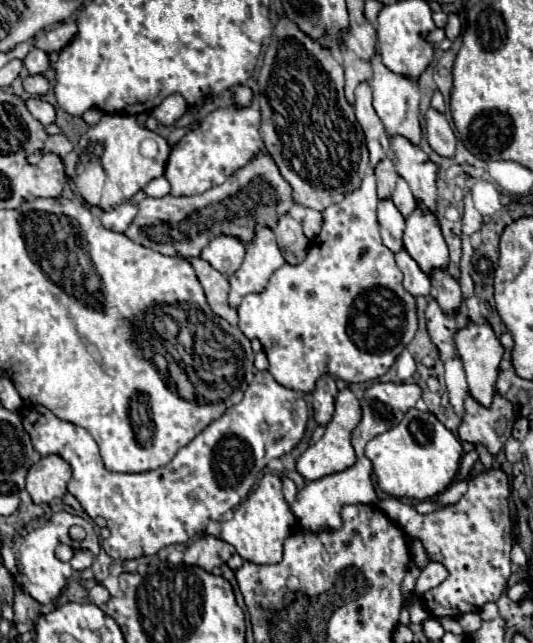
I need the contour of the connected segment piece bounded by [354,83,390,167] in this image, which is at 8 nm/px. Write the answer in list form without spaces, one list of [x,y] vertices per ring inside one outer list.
[[[360,83],[356,87],[354,109],[356,109],[356,119],[364,129],[368,149],[370,149],[370,165],[374,167],[380,159],[388,157],[390,147],[388,147],[386,129],[384,129],[380,117],[376,115],[374,107],[372,107],[372,89],[368,83]]]

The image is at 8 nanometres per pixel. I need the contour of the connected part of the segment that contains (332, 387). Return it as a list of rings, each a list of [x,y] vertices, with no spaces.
[[[322,375],[316,381],[316,389],[314,389],[314,419],[318,425],[326,425],[332,419],[334,413],[334,397],[336,397],[338,389],[334,383],[334,377],[330,375]]]

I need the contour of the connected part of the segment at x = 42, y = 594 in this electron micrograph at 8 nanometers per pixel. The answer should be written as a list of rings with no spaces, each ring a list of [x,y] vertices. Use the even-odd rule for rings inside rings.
[[[66,511],[54,513],[42,527],[32,529],[32,531],[24,537],[24,541],[22,541],[22,545],[20,545],[20,567],[22,567],[22,571],[24,571],[24,575],[26,575],[26,585],[30,585],[26,591],[28,591],[30,597],[32,597],[34,601],[38,601],[40,605],[48,605],[48,603],[52,603],[54,599],[58,599],[60,593],[64,591],[68,579],[70,579],[72,573],[74,573],[72,567],[70,567],[70,563],[62,563],[60,559],[56,559],[54,549],[56,549],[60,543],[64,543],[64,545],[68,545],[68,547],[86,547],[86,549],[90,549],[94,555],[98,555],[98,551],[100,551],[100,543],[98,543],[98,537],[96,537],[96,533],[94,533],[94,527],[92,527],[86,519],[76,517],[76,515],[72,515],[72,513],[66,513]],[[72,525],[84,525],[84,529],[86,529],[86,533],[88,533],[84,541],[72,541],[72,539],[70,539],[68,529],[70,529]]]

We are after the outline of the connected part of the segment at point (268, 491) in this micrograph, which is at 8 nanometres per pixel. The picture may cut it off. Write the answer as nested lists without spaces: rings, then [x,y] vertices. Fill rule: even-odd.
[[[266,473],[256,489],[248,495],[244,503],[240,503],[230,517],[222,521],[220,537],[230,543],[244,561],[266,565],[266,563],[280,563],[282,561],[282,543],[290,535],[294,525],[294,515],[290,505],[282,495],[282,481],[274,473]]]

